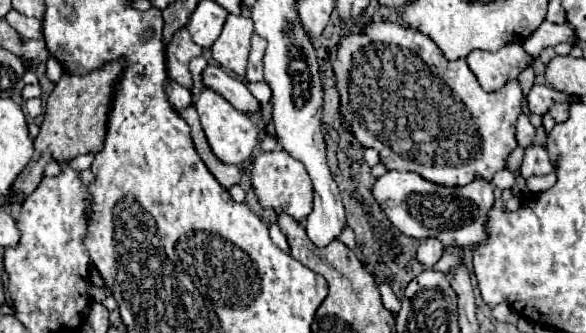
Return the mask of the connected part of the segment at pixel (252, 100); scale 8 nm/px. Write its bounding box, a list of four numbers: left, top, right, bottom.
[203,66,261,114]

